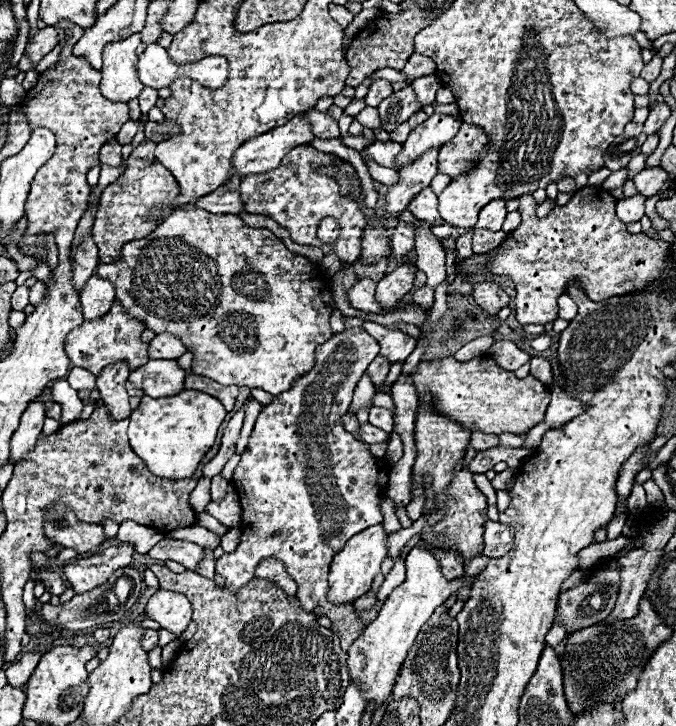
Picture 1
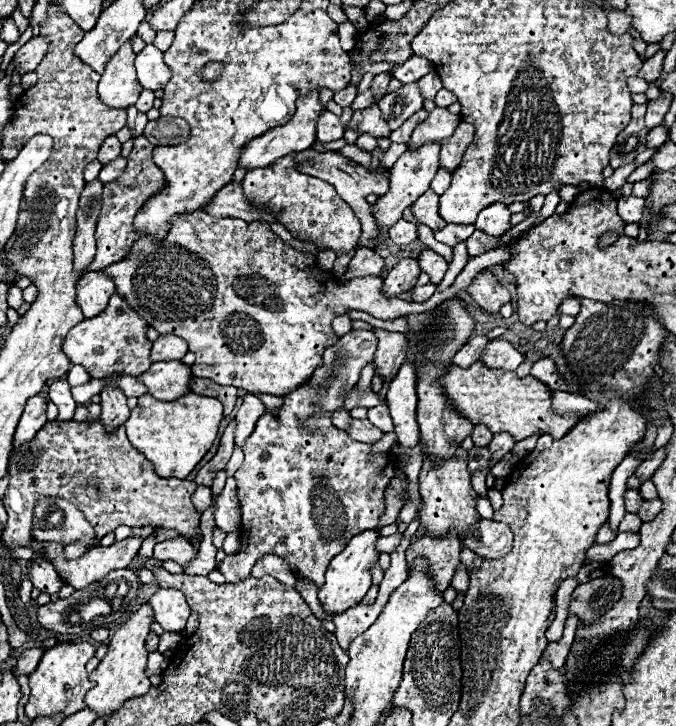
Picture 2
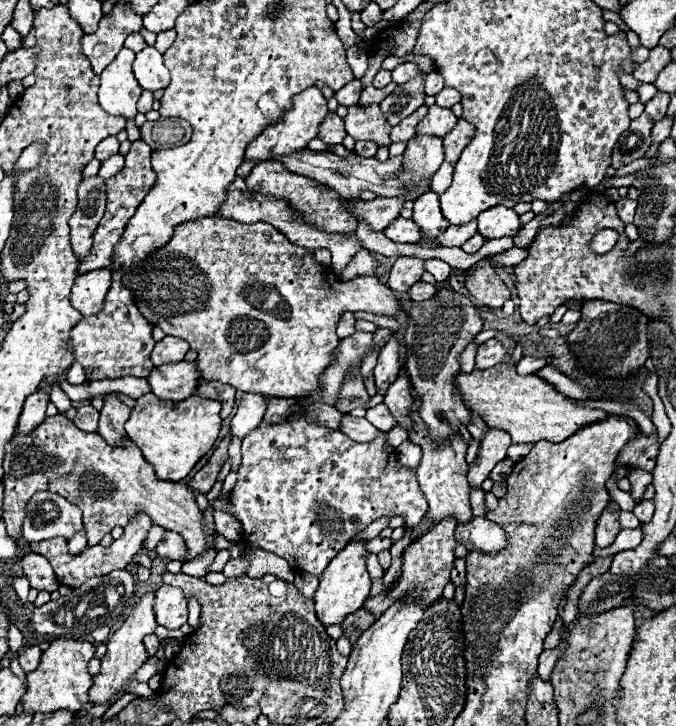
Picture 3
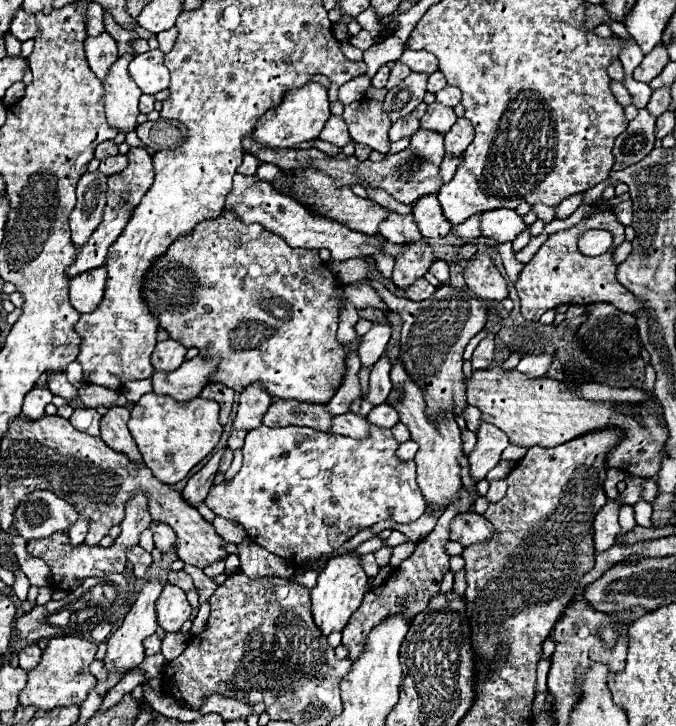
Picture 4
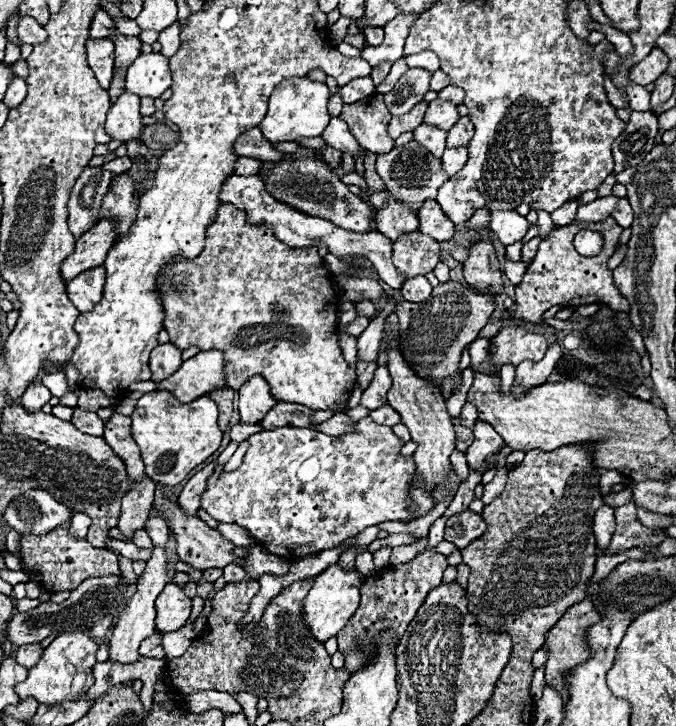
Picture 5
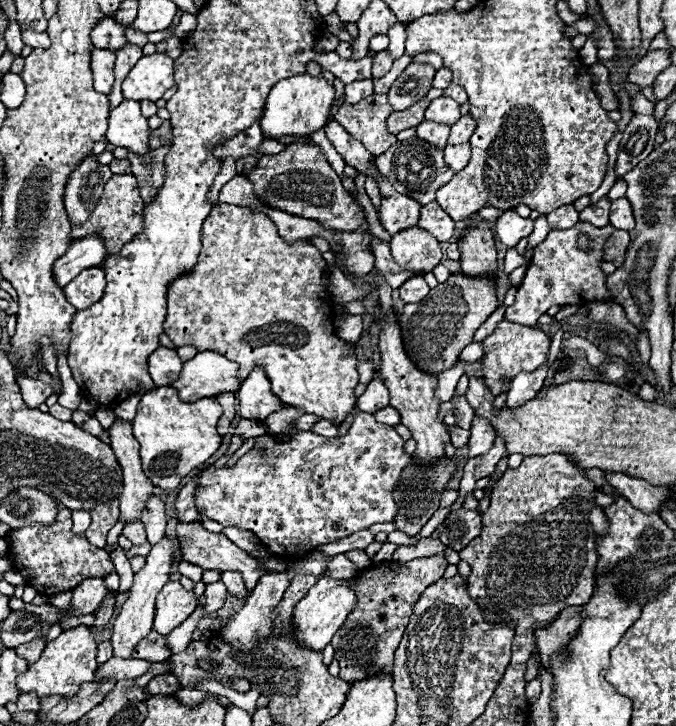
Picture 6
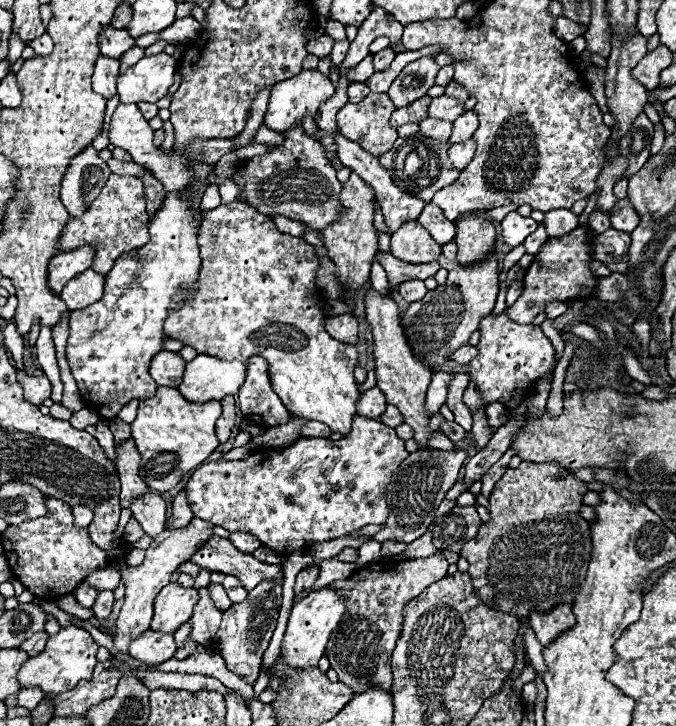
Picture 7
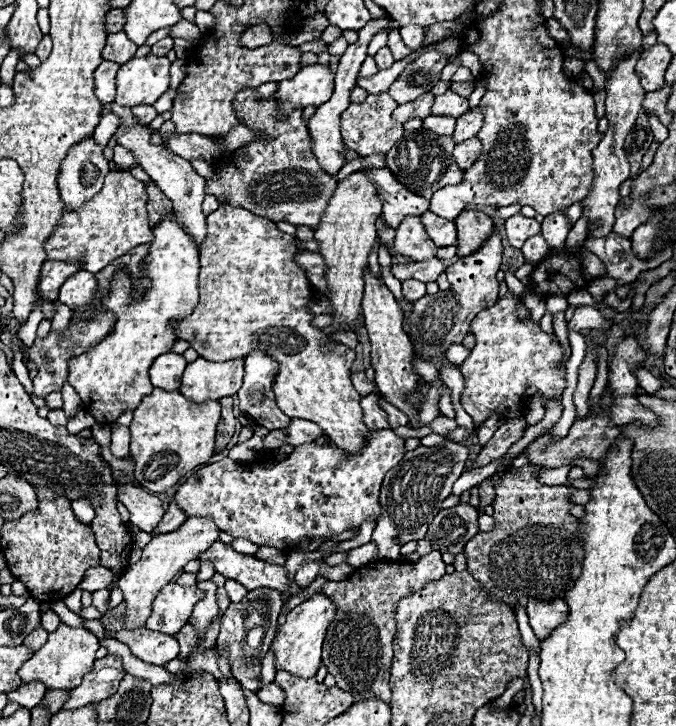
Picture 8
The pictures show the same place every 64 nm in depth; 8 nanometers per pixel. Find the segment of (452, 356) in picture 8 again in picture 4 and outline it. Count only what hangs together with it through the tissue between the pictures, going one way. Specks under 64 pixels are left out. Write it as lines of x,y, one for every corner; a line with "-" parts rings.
490,334
476,346
476,350
472,354
472,366
474,366
474,370
488,368
494,362
494,358
496,358
496,344
494,344
494,334

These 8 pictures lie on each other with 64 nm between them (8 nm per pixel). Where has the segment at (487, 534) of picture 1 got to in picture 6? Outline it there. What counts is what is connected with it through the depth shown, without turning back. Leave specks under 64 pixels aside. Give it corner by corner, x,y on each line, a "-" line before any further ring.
456,510
446,516
442,522
440,542
460,552
468,542
472,542
482,532
482,518
478,510

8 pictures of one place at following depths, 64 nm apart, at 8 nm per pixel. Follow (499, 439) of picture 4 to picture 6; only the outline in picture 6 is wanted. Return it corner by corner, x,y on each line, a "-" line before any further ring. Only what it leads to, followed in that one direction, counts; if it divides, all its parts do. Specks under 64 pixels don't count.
476,416
474,422
472,422
470,432
472,434
470,434
470,442
468,442
468,458
486,454
496,440
496,432
492,430
492,426
484,418

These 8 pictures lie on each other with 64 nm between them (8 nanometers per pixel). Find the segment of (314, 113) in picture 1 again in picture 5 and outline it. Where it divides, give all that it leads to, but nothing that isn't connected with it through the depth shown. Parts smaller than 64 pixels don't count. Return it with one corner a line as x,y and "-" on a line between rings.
330,118
330,124
324,128
322,138
326,140
328,146
332,146
340,152
350,152
352,156
356,156
360,152
360,144
352,138
346,122
340,118

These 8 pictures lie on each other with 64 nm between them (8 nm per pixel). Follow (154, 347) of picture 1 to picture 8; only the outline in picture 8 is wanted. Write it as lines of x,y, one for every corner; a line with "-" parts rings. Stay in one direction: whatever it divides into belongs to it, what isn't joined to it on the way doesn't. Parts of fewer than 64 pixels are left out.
162,354
158,356
152,366
150,366
150,380
156,388
164,388
164,390
178,390
180,388
180,378
182,372
186,368
186,360
182,354

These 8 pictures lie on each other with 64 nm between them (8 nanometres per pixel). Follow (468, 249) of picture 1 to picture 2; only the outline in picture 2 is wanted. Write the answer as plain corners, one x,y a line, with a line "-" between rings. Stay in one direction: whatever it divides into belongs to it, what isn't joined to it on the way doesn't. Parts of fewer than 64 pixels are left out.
460,242
460,244
456,244
454,246
454,260
450,262
450,268
448,268
448,272
446,272
446,276
444,276
444,280
436,286
436,290
438,292
442,292
442,290
446,290
452,282
454,282
454,278
462,272
462,268
466,266
466,262
470,260
470,254
468,254
468,250
466,250
466,244
464,242

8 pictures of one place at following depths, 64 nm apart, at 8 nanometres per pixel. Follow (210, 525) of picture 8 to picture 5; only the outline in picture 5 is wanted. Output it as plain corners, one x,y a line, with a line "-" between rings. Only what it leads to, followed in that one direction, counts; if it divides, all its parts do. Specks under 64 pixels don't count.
156,546
152,550
152,558
148,560
148,566
146,566
144,574
138,578
138,590
136,590
136,594
132,596
132,600
128,602
122,618
118,620
118,624
112,630
110,650
108,650
110,652
110,658
108,658
110,662
132,664
132,662
140,660
140,654
138,654
140,642
156,632
156,624
154,624
154,618
156,618
154,600
158,598
158,594
164,588
164,584
166,584
166,554
164,554
164,548

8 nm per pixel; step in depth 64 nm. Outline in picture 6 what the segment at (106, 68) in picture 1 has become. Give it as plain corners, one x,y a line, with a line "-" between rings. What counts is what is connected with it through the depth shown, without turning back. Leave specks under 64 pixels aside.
122,100
108,118
106,138
114,146
122,146
132,150
134,154
148,152
148,122
140,114
138,100

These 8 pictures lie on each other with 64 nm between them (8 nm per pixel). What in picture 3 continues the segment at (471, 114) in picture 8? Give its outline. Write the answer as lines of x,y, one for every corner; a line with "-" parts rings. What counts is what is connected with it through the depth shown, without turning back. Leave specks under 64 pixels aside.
460,118
460,122
444,136
444,160
456,164
462,150
468,146
472,134
474,134
474,126

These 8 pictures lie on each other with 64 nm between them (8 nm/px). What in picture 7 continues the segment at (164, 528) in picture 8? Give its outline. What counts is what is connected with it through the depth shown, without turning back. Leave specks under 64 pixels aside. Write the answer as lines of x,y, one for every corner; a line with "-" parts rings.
182,490
174,502
172,502
172,520
168,524
168,528
184,528
190,524
190,520
194,518
192,510
190,510
190,504
188,504
188,498
186,498
186,492

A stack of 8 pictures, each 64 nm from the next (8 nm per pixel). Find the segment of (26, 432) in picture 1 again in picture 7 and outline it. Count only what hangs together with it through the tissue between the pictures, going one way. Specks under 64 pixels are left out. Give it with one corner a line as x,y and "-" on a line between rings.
20,376
18,378
22,388
24,388
24,398
32,402
34,406
40,406
46,398
52,394
52,384
48,382
46,376

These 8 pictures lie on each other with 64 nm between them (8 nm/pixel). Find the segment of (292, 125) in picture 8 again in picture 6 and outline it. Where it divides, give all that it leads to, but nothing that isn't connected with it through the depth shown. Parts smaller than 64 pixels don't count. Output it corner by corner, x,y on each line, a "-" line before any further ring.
302,138
292,142
288,150
280,154
260,158
256,168
248,174
248,178
252,178
258,198
264,198
264,202
268,202
272,208
278,208
302,218
318,220
324,226
334,230
352,232
364,224
364,210
348,194
348,190
344,190
338,174
326,162
320,148
314,144
302,142

